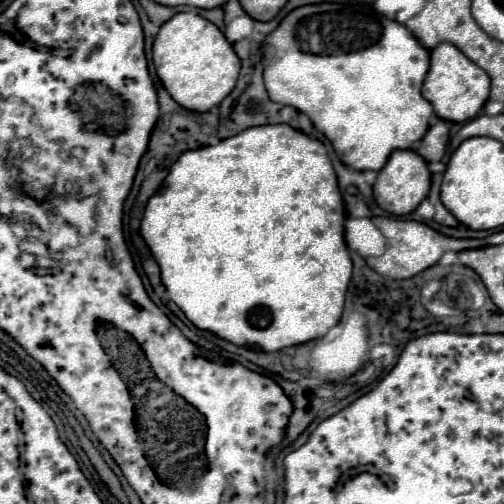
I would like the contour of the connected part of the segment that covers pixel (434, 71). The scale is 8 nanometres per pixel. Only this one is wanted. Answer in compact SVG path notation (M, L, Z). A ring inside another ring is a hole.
M441 43L431 51L431 67L423 85L423 97L433 105L435 113L447 121L469 121L473 119L485 105L489 97L489 77L487 73L469 61L455 45Z

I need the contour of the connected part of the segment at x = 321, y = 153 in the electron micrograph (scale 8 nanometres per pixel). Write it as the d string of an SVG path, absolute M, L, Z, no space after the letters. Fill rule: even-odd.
M287 123L277 125L259 125L249 127L233 137L227 137L219 141L217 145L199 147L193 151L185 151L179 155L179 159L171 165L169 175L165 177L163 185L155 191L155 195L147 201L143 219L141 219L141 237L145 239L147 247L151 249L151 255L159 263L161 269L161 281L171 295L173 303L185 313L185 317L203 331L215 333L219 339L225 339L229 343L241 345L241 347L253 347L261 351L279 351L285 347L301 345L313 339L323 337L333 325L339 323L345 293L351 281L351 257L344 239L345 207L343 199L337 187L337 177L333 171L333 165L327 157L327 149L321 141L317 141Z

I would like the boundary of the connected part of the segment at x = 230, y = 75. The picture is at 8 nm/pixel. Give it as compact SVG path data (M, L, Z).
M183 11L161 25L153 41L153 65L169 95L189 111L209 111L219 105L235 87L241 61L231 43L211 21Z

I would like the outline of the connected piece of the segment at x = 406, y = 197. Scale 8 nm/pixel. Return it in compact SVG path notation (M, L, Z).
M397 151L379 171L377 181L373 185L373 197L383 211L391 215L409 215L427 197L429 185L431 185L431 173L427 169L427 161L415 151Z

